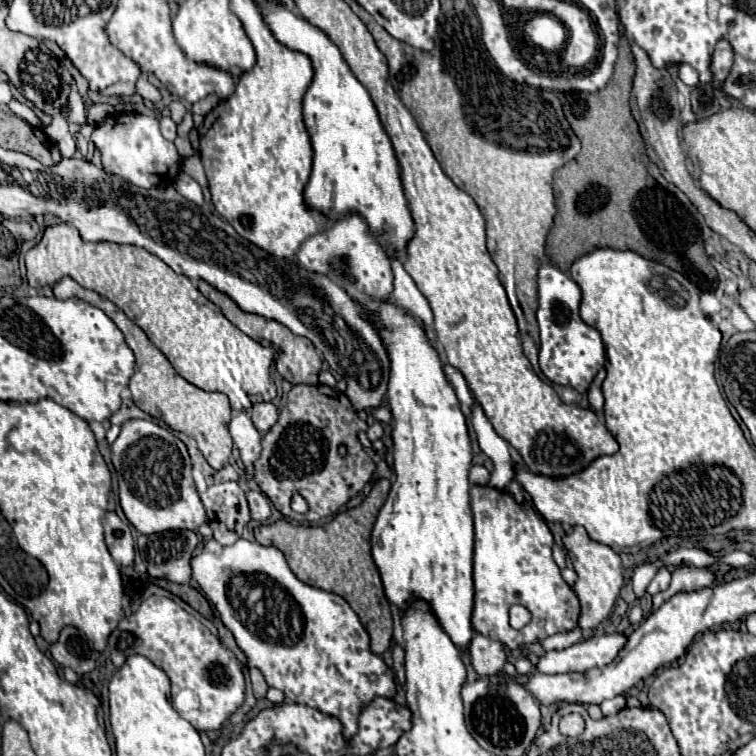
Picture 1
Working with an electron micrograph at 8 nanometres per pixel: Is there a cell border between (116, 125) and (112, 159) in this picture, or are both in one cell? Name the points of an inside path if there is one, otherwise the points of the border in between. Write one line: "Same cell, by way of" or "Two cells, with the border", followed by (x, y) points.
Same cell, by way of (115, 144)

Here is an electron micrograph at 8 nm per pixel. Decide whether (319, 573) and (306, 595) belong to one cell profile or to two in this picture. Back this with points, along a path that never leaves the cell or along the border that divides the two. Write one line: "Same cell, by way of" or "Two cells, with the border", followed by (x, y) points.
Two cells, with the border (291, 568), (293, 574), (301, 582), (339, 595)

